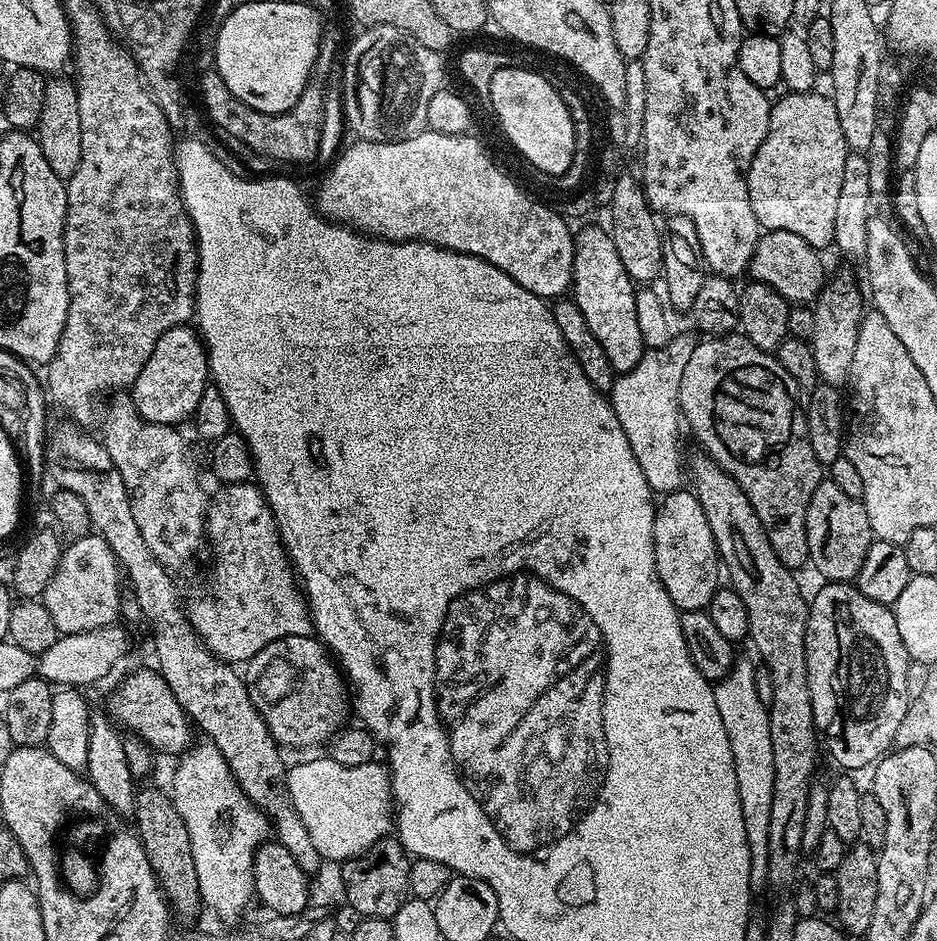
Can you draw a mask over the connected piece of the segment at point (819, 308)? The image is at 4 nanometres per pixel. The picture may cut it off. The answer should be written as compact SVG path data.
M836 276L827 281L815 301L814 334L811 338L814 362L818 362L818 374L825 384L844 386L850 375L850 362L854 362L854 346L858 346L860 320L864 317L866 305L860 297L860 288L848 276Z

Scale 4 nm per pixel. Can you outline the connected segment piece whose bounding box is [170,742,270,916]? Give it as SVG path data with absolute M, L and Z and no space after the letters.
M210 742L203 743L193 743L175 761L176 777L172 780L170 795L190 834L201 901L220 916L236 916L247 906L248 899L253 899L254 858L270 832L258 819L260 816L251 798L231 776L222 754Z

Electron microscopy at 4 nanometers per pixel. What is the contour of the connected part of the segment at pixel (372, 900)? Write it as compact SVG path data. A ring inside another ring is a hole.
M395 835L383 836L362 855L356 856L353 860L343 861L342 865L342 882L345 883L344 900L355 910L360 911L363 917L373 916L391 920L410 898L408 887L412 860Z

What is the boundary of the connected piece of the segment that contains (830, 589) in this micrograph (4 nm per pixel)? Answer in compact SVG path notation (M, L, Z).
M828 582L823 585L825 588L817 594L816 597L811 597L808 606L808 615L810 617L810 623L806 626L806 660L842 660L840 664L840 680L842 680L842 690L840 690L840 698L842 698L842 704L846 710L842 710L842 718L846 720L844 725L841 726L841 732L839 736L836 736L830 740L832 746L838 748L834 749L832 756L841 764L841 769L852 770L848 768L864 768L875 765L877 761L881 759L895 745L896 735L898 734L898 726L902 726L902 717L905 716L906 710L910 703L910 697L908 695L908 679L906 678L906 670L910 663L908 659L908 651L906 646L902 642L902 634L898 634L898 622L896 621L896 613L887 604L879 604L874 602L870 598L866 598L866 594L862 594L859 588L853 586L848 582Z

